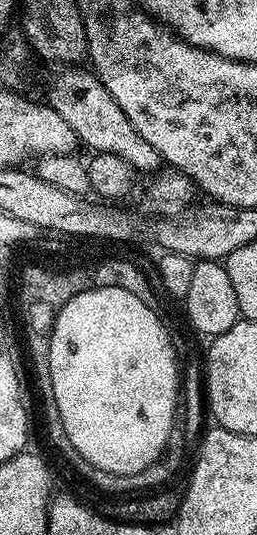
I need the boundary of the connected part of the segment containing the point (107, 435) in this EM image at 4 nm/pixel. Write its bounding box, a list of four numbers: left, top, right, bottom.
[46,286,181,474]

